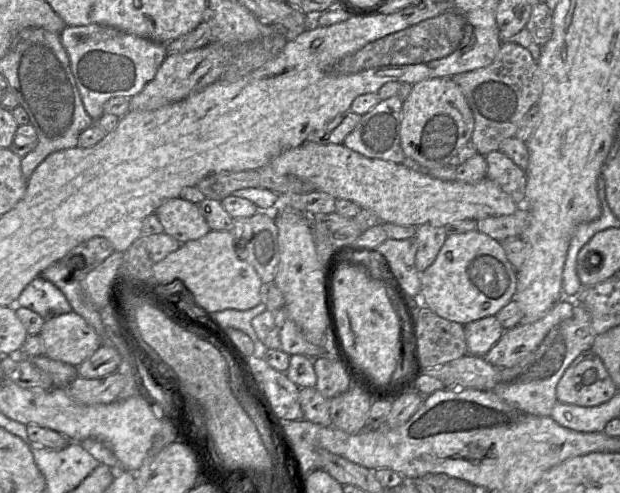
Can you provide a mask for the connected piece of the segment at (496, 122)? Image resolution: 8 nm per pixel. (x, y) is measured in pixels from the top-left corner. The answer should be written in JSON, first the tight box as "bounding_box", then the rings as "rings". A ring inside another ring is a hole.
{"bounding_box":[451,41,542,156],"rings":[[[502,41],[499,52],[488,66],[453,75],[451,79],[460,87],[472,110],[474,129],[470,140],[484,156],[499,150],[504,140],[515,137],[521,120],[538,103],[542,92],[537,62],[526,48],[512,42]]]}

